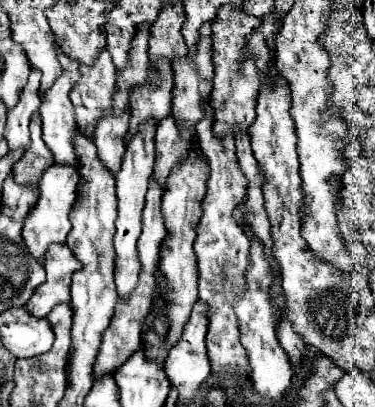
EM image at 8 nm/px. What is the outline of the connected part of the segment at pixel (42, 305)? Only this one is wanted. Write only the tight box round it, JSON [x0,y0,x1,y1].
[24,245,78,317]

